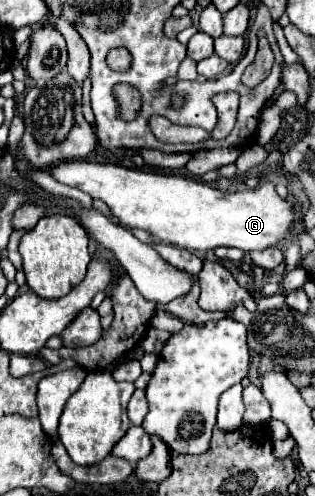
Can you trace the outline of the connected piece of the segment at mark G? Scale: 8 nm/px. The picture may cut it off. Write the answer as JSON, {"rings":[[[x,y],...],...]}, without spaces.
{"rings":[[[62,161],[48,167],[48,173],[66,185],[72,185],[92,199],[108,205],[110,213],[130,229],[148,231],[156,241],[192,251],[210,251],[216,247],[238,247],[242,251],[268,249],[288,239],[294,225],[292,205],[278,197],[274,183],[264,181],[256,189],[228,193],[180,175],[146,173],[112,163]]]}

